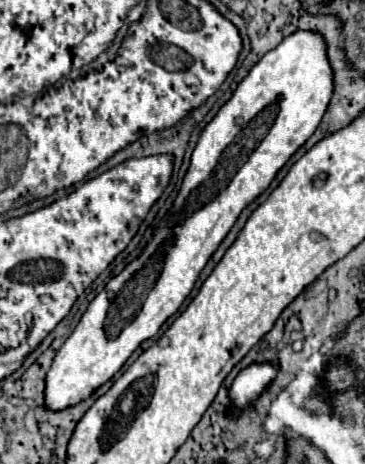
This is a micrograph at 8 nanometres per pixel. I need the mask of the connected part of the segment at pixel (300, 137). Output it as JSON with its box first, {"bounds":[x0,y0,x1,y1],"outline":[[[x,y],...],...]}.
{"bounds":[46,32,332,410],"outline":[[[294,32],[260,58],[260,62],[238,84],[230,100],[202,130],[178,196],[168,214],[158,222],[152,242],[146,244],[140,256],[126,264],[124,270],[106,284],[106,292],[100,292],[90,302],[74,332],[54,356],[46,376],[46,406],[50,406],[50,410],[64,410],[80,400],[86,400],[98,386],[108,382],[124,366],[130,354],[144,340],[152,338],[160,326],[182,306],[192,292],[200,270],[226,238],[240,212],[270,186],[278,170],[314,134],[326,112],[330,94],[332,68],[326,58],[326,42],[320,34]]]}

